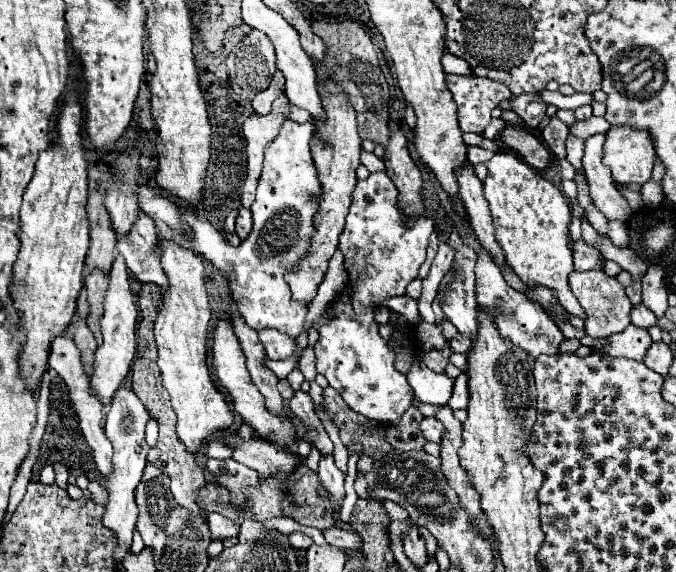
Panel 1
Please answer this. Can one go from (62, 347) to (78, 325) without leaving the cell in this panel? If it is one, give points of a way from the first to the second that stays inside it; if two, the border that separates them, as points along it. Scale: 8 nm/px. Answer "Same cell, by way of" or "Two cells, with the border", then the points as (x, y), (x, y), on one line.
Two cells, with the border (66, 334), (71, 335), (73, 342), (75, 342), (75, 346), (77, 346), (77, 348), (81, 350), (82, 361), (85, 370), (90, 377)

